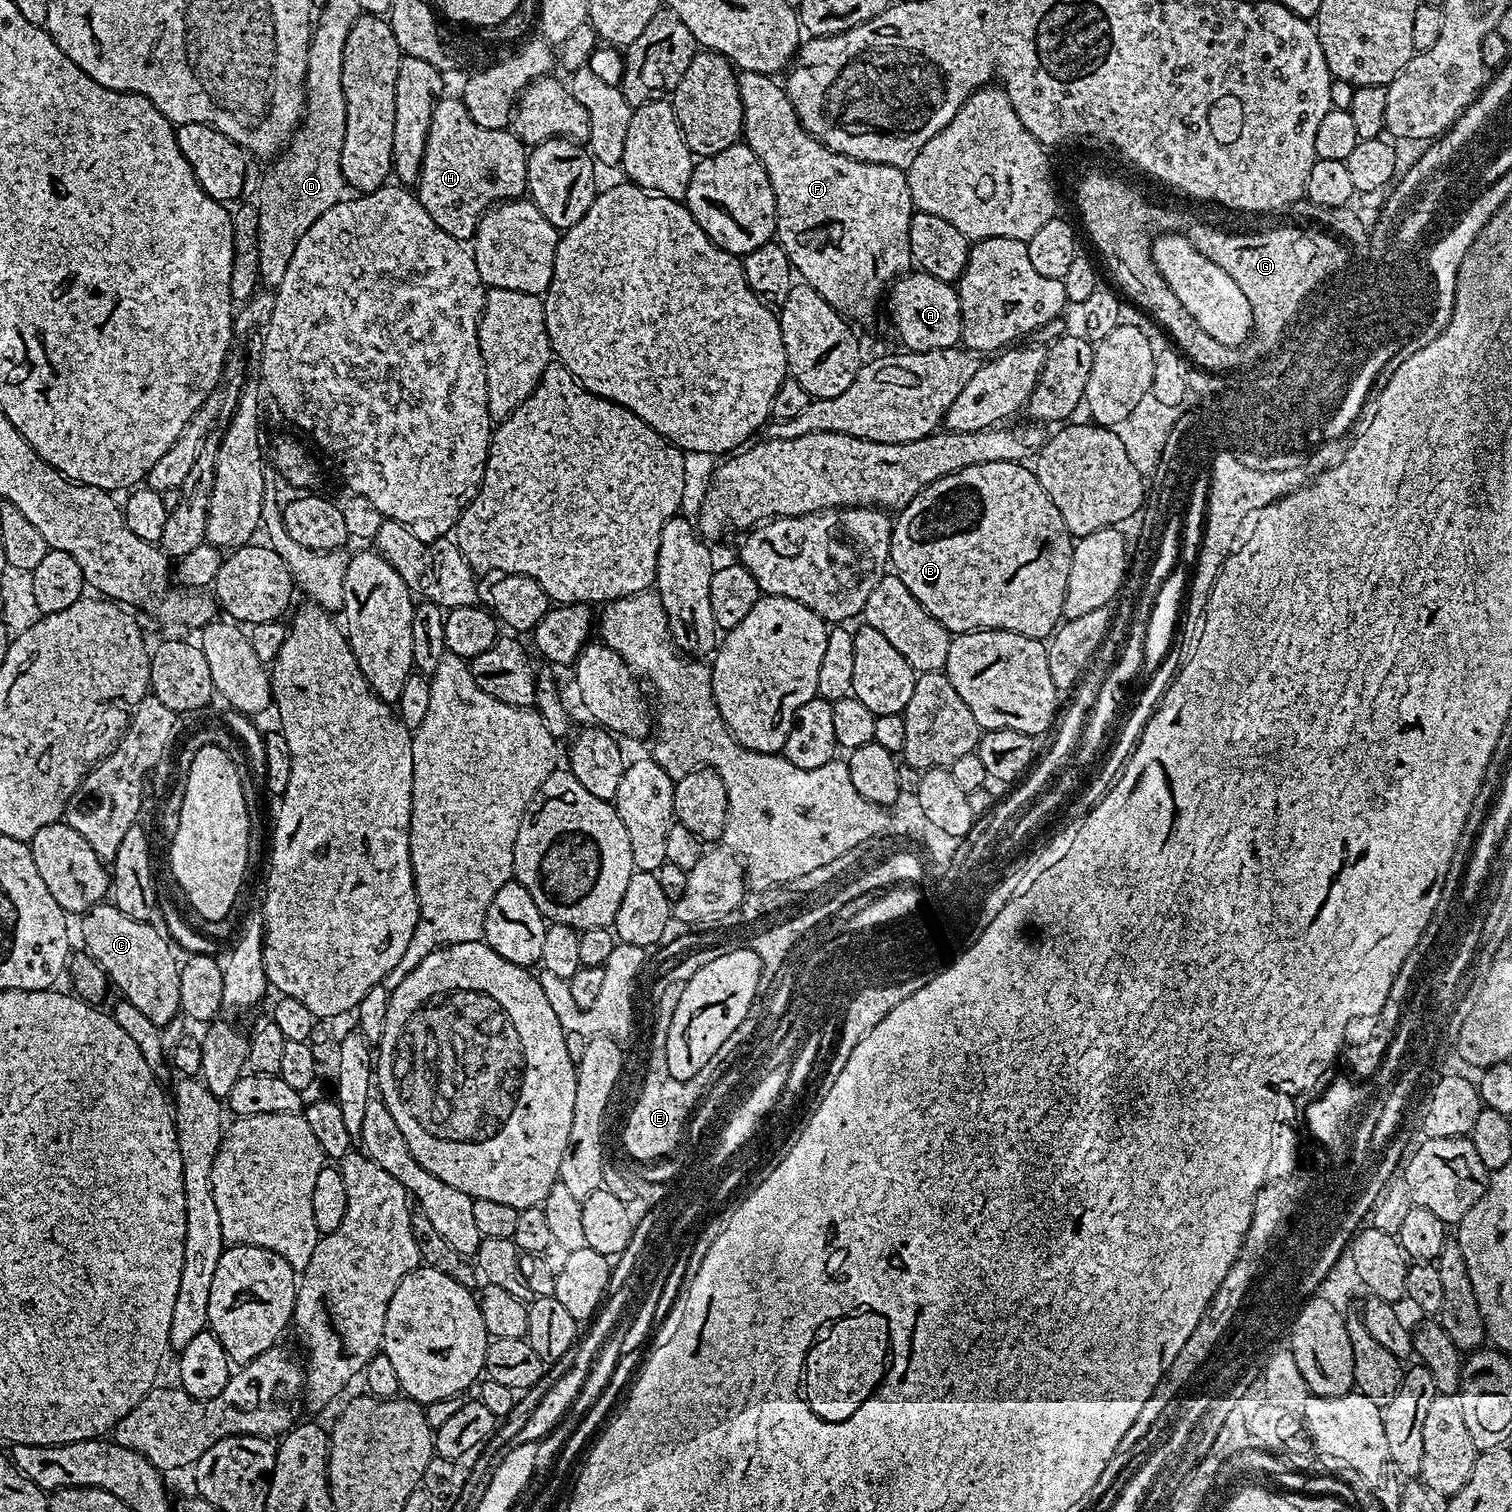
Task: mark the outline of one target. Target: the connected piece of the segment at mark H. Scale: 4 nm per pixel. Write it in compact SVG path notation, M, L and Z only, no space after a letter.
M463 99L437 100L426 138L426 154L420 167L418 195L421 206L434 218L439 228L446 230L446 234L450 234L458 241L471 241L476 234L476 225L480 223L480 217L485 212L497 202L523 197L527 187L528 152L515 131L478 126L478 122L474 122L468 113L468 107L464 105Z

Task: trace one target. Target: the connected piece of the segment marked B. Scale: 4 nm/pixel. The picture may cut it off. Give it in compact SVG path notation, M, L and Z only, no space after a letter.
M982 462L978 466L966 466L954 474L936 480L926 486L904 508L899 509L892 526L892 545L890 546L890 568L895 576L906 582L906 590L918 598L918 602L931 616L937 620L949 634L962 632L982 632L995 630L998 632L1013 632L1026 638L1044 642L1051 637L1064 616L1064 599L1066 598L1066 582L1070 578L1070 562L1072 561L1072 546L1074 537L1068 531L1066 522L1062 522L1062 514L1058 514L1058 506L1050 502L1046 490L1038 482L1035 471L1023 463Z

